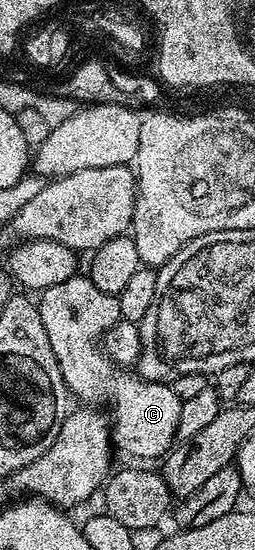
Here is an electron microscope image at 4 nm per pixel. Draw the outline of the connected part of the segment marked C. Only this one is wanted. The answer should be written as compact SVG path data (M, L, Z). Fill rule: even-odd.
M78 275L67 279L67 283L55 283L55 287L40 290L37 310L70 394L89 407L101 407L104 401L113 401L111 441L116 452L118 449L129 457L164 458L177 441L182 401L175 395L172 384L146 381L114 365L101 348L105 330L121 320L116 296L99 291L88 275Z

